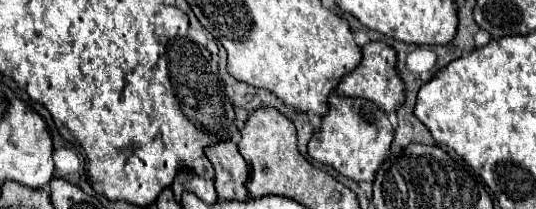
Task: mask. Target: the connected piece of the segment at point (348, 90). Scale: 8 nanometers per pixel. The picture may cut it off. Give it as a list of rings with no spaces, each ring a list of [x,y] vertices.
[[[369,41],[361,51],[363,51],[361,63],[341,79],[341,83],[337,85],[337,91],[347,97],[369,99],[369,101],[377,103],[387,113],[395,111],[403,103],[403,81],[397,77],[395,49],[385,45],[383,41]]]

